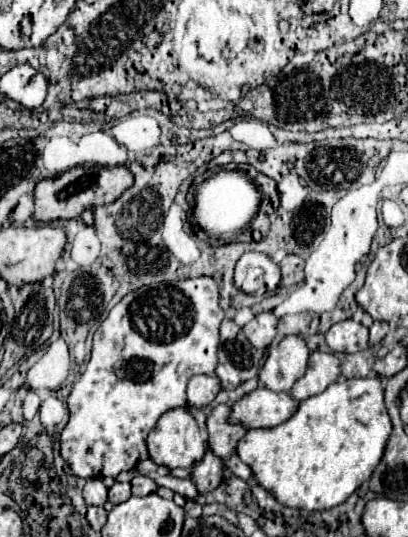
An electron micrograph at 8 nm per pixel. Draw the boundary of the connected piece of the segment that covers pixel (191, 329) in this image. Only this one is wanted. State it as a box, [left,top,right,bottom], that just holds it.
[61,276,223,476]

